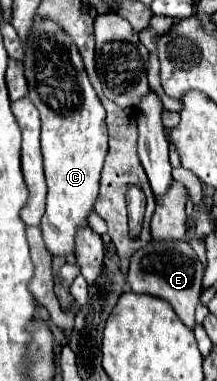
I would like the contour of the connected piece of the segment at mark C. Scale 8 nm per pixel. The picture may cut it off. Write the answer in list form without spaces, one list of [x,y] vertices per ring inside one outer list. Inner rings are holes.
[[[35,16],[25,42],[25,78],[29,86],[29,100],[41,114],[41,152],[43,168],[47,180],[47,210],[41,220],[43,238],[47,250],[53,256],[69,256],[75,250],[75,234],[79,226],[87,224],[87,216],[93,210],[97,192],[99,192],[99,174],[103,160],[107,156],[107,128],[105,128],[105,108],[101,106],[83,66],[83,60],[77,52],[75,42],[67,36],[53,20]]]

